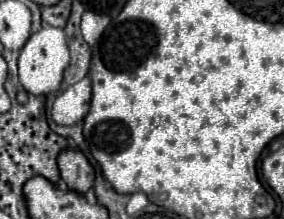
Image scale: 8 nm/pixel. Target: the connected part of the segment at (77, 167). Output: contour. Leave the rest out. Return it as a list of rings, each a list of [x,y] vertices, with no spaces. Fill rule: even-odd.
[[[64,150],[58,158],[58,168],[62,180],[72,192],[86,194],[94,186],[94,168],[82,152]]]

